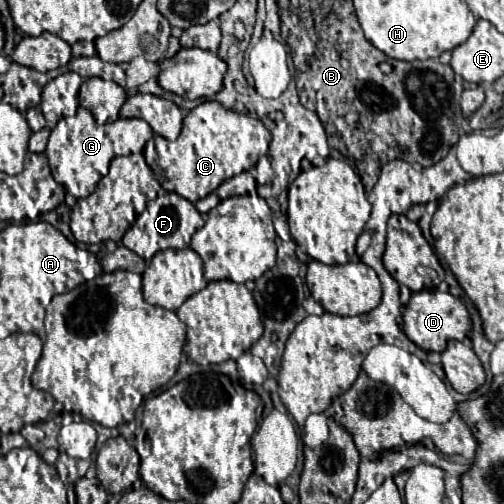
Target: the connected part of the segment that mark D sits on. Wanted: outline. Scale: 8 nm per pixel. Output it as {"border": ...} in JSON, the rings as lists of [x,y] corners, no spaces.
{"border":[[[423,290],[413,292],[411,300],[403,306],[403,330],[419,348],[427,352],[443,352],[449,340],[465,340],[469,336],[471,320],[465,304],[459,298],[441,290]]]}

